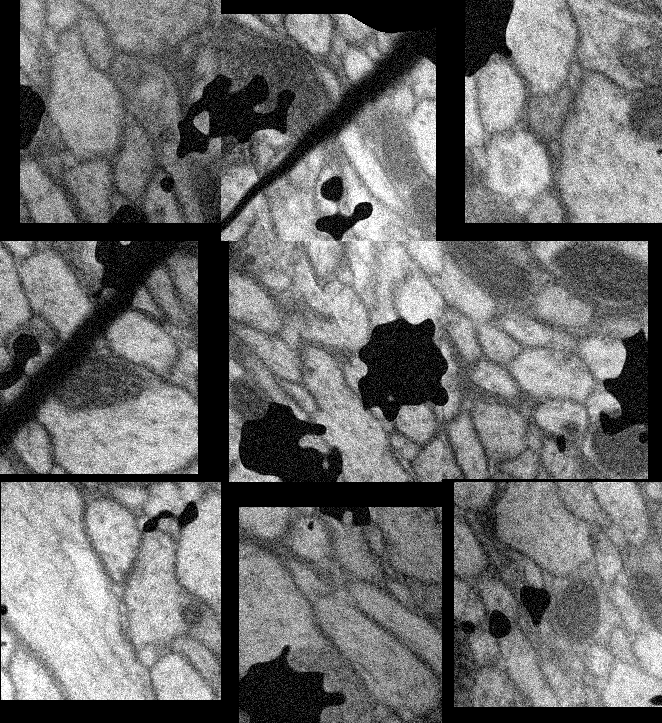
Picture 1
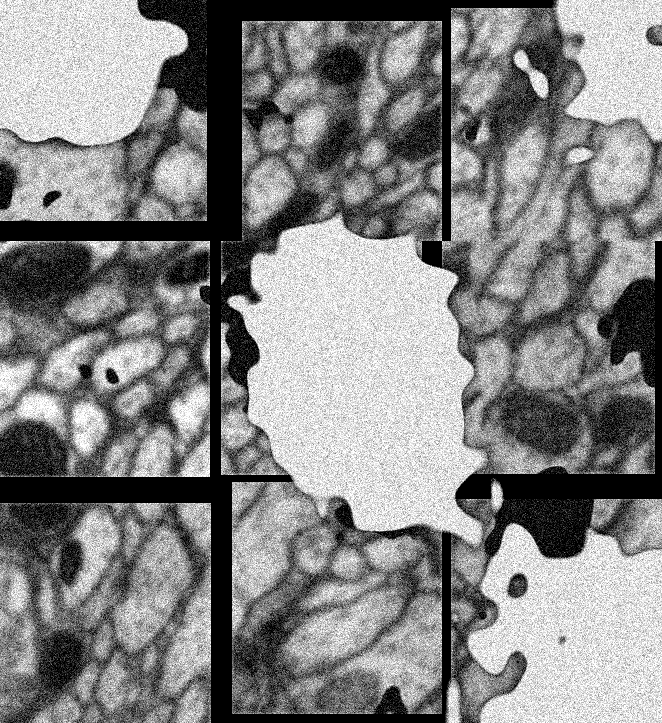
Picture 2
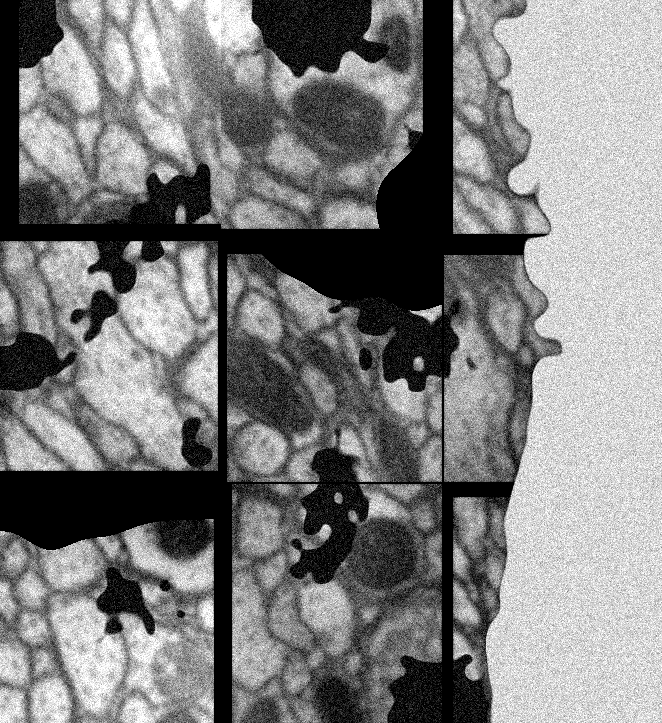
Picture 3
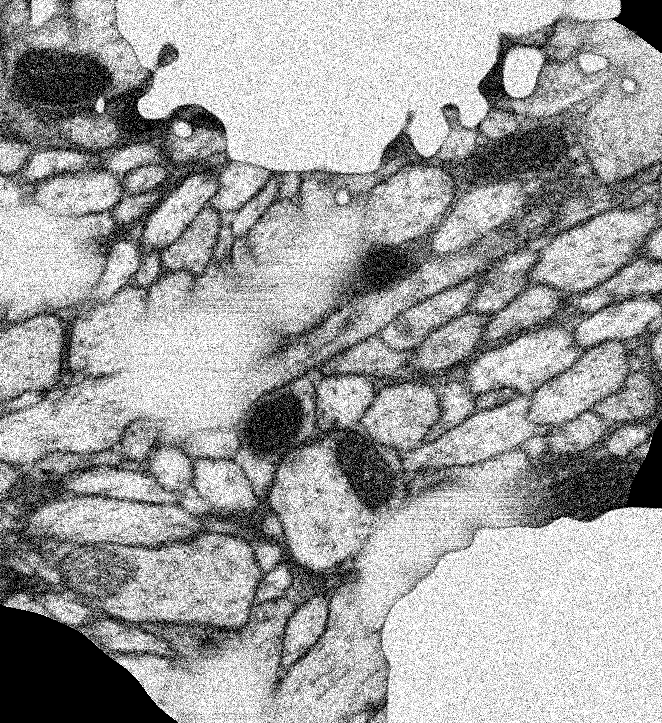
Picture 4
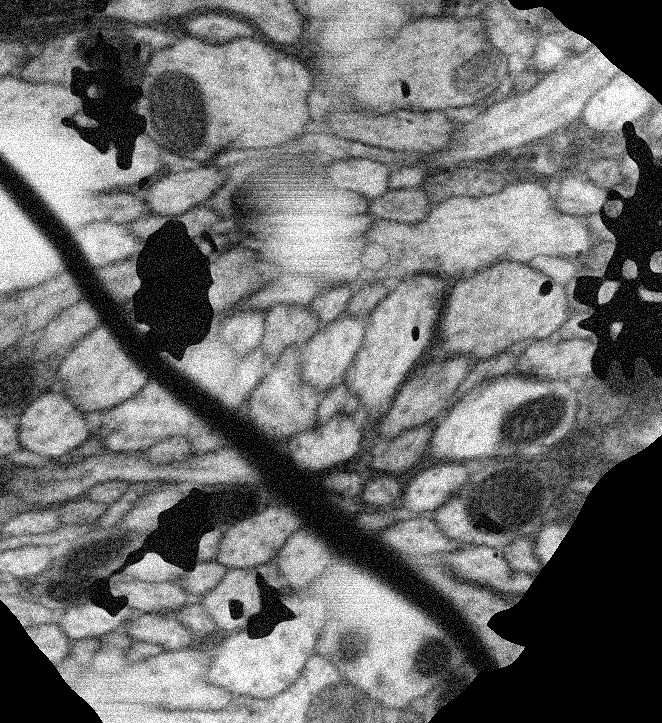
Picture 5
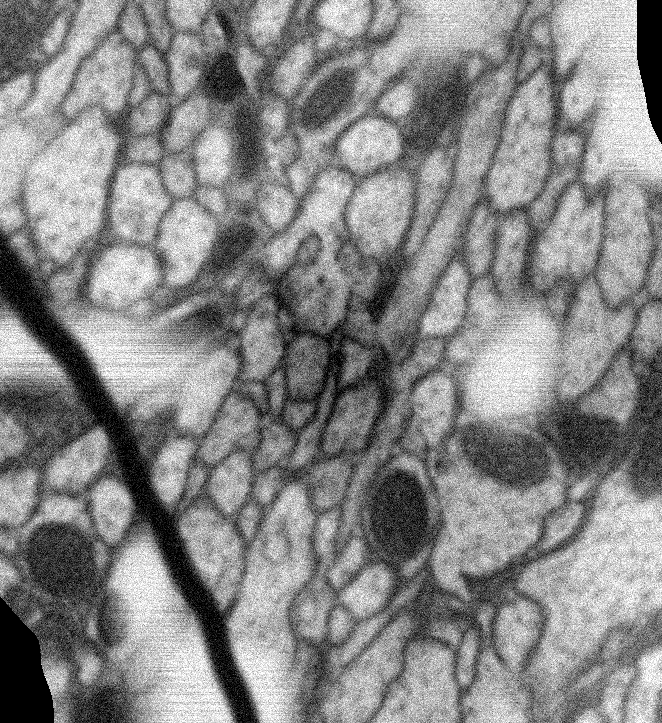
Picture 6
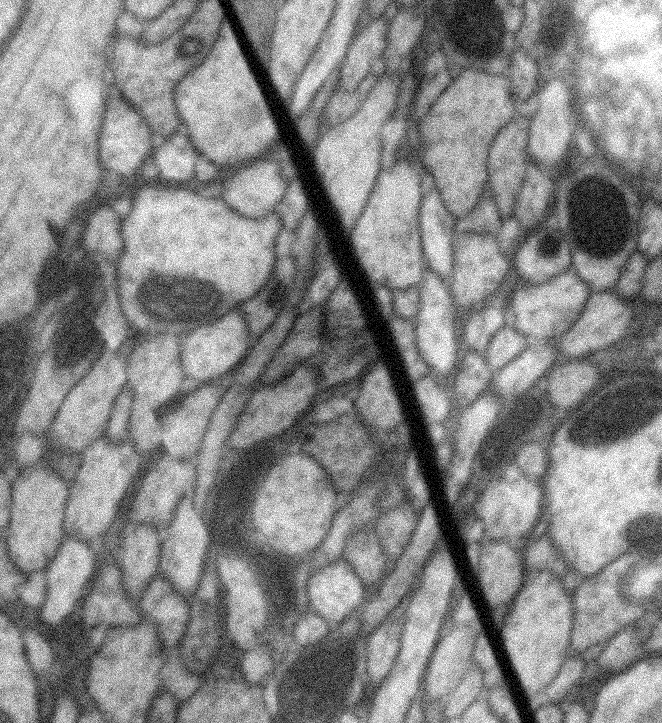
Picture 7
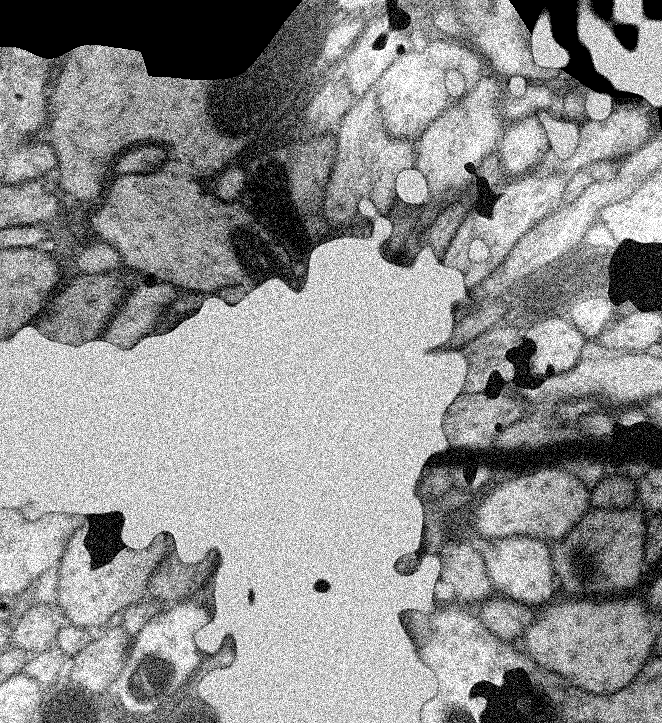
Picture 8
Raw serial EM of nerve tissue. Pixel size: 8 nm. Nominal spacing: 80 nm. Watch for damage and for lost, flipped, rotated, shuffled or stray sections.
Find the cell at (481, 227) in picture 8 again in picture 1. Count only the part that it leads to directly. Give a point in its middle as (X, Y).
(81, 103)

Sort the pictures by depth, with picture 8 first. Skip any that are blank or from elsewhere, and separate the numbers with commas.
8, 5, 6, 2, 4, 3, 1, 7

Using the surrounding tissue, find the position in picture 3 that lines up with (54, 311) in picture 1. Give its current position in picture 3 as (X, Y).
(66, 100)

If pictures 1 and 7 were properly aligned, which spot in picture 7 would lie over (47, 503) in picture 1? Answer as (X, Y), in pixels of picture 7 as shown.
(68, 173)

